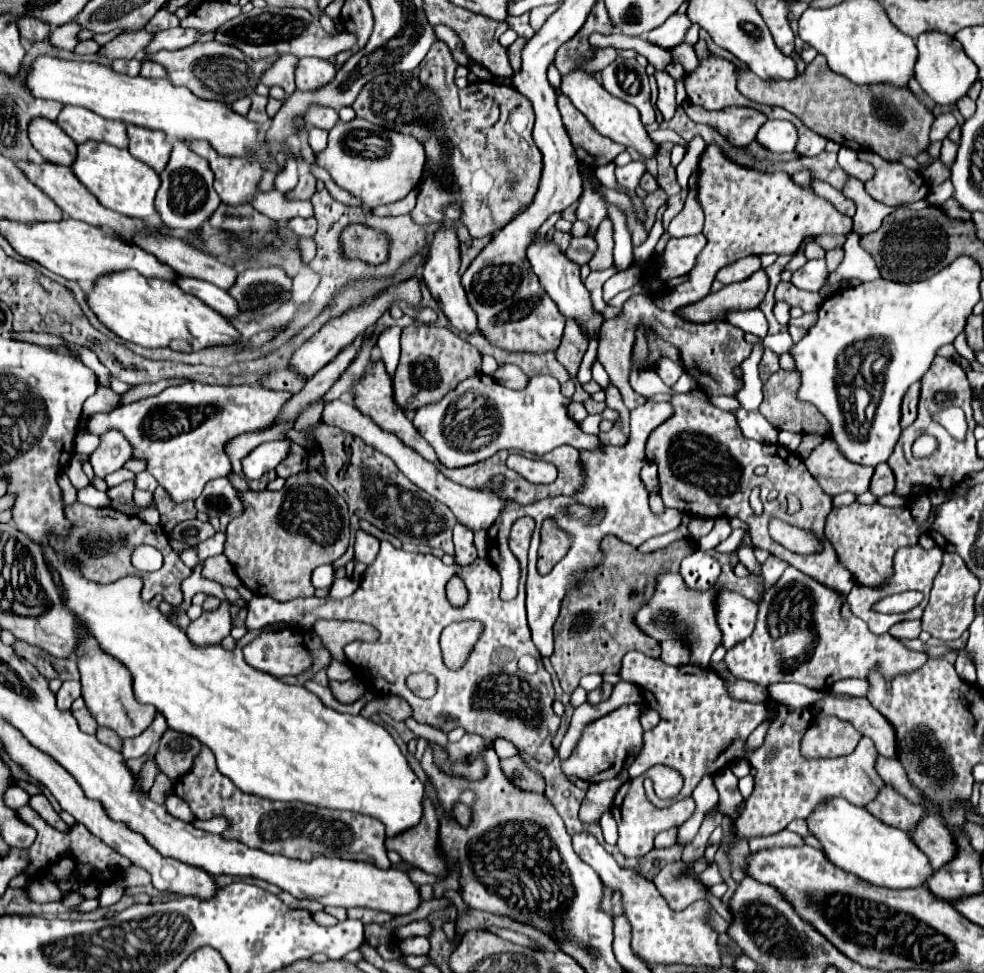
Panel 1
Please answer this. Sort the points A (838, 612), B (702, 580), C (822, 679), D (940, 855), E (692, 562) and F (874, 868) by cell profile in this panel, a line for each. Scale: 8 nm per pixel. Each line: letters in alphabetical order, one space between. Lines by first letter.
A C
B E
D
F

